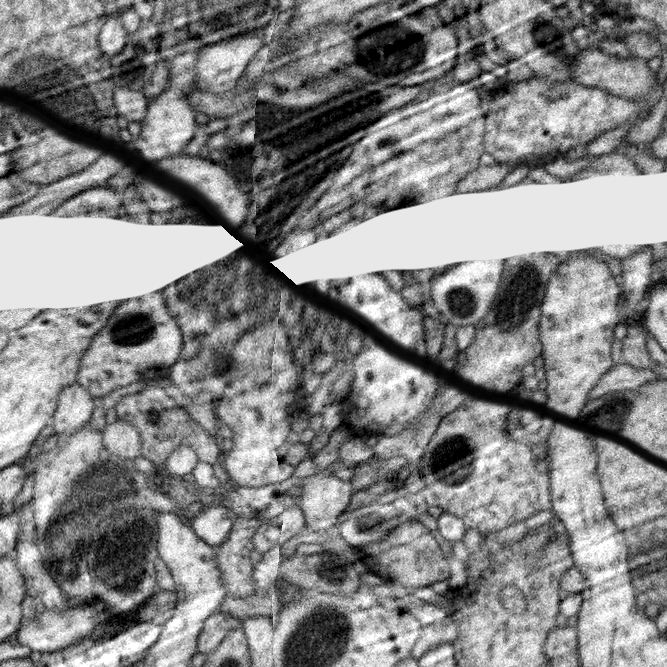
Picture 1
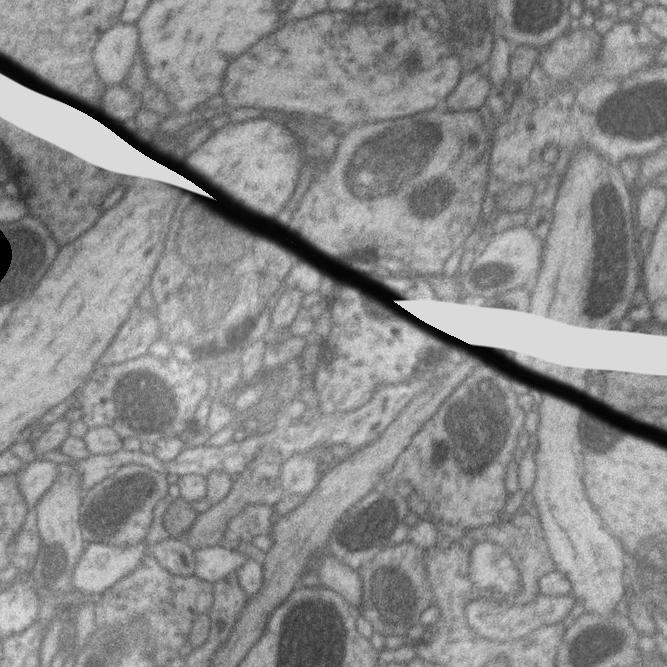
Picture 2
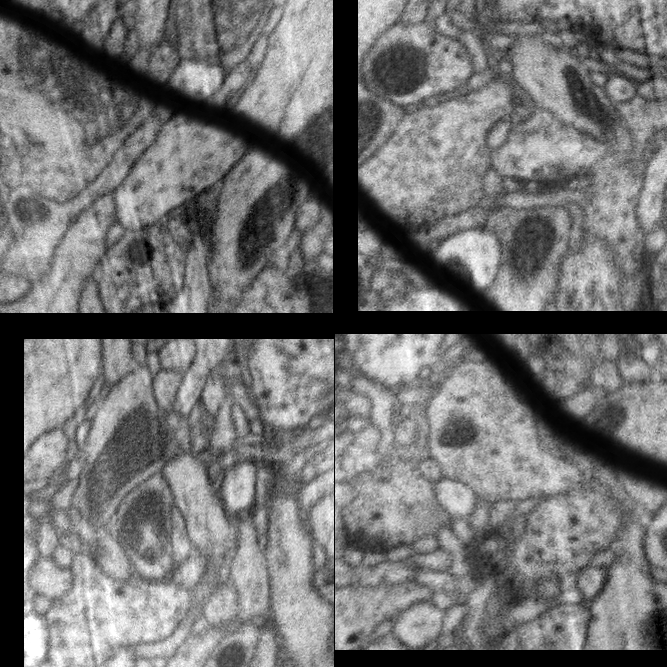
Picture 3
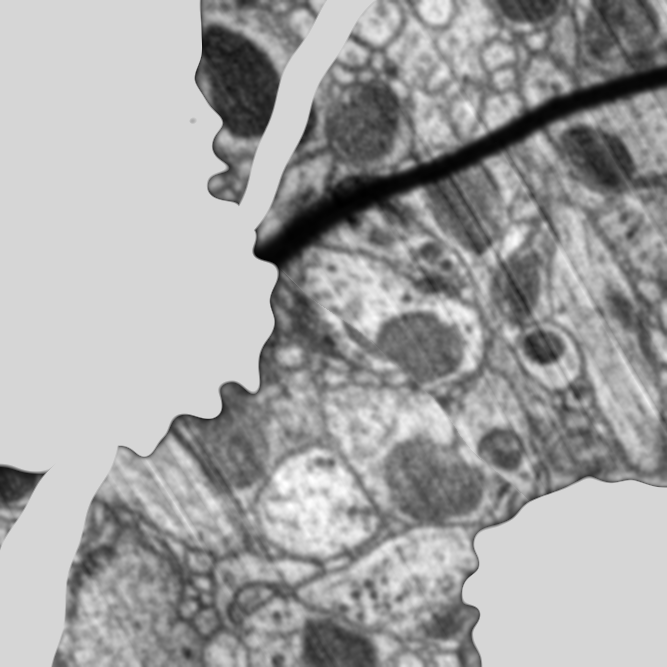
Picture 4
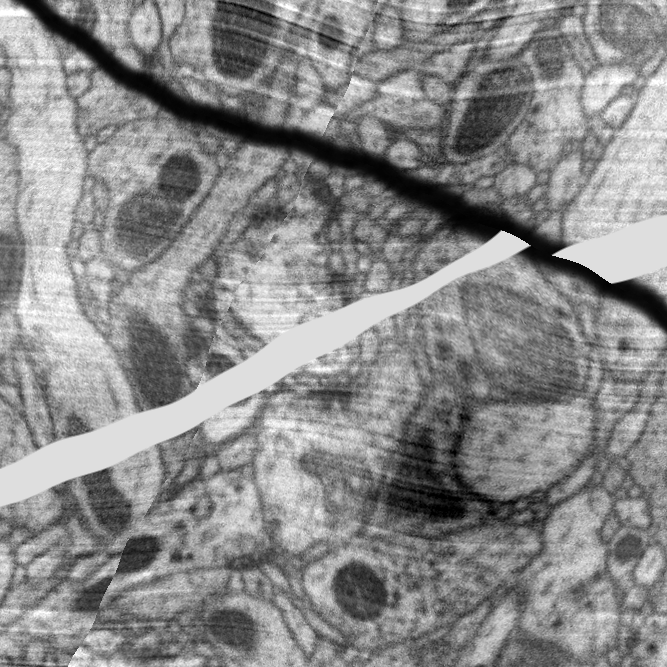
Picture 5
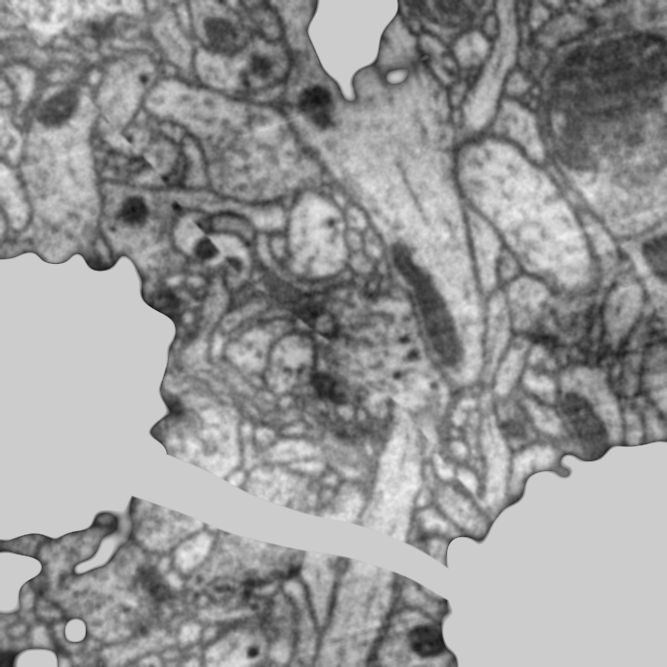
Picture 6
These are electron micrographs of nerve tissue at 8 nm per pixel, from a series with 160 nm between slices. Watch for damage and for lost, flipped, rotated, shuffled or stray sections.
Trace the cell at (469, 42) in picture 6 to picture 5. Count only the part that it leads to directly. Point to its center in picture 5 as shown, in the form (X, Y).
(475, 662)

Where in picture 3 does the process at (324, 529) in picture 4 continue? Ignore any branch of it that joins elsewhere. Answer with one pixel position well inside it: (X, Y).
(197, 147)

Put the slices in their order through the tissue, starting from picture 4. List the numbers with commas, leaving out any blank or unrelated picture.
4, 2, 5, 1, 3, 6

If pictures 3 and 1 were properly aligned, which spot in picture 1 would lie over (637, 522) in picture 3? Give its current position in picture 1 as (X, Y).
(613, 542)

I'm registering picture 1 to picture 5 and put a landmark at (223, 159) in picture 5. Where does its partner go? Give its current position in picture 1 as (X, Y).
(403, 476)

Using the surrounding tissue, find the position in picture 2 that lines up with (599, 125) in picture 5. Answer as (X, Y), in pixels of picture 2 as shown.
(29, 456)

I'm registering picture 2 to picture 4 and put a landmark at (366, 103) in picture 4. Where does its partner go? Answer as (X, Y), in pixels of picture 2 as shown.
(390, 619)

